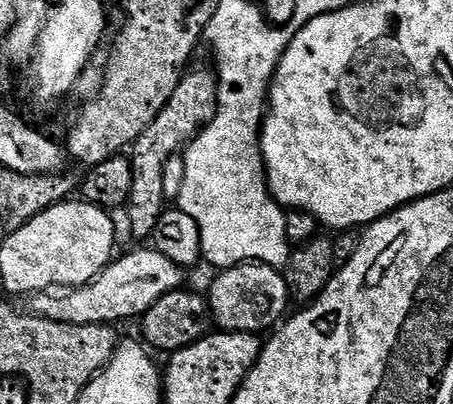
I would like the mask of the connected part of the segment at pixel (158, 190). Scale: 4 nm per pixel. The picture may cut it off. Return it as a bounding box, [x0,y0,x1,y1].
[125,67,219,242]

